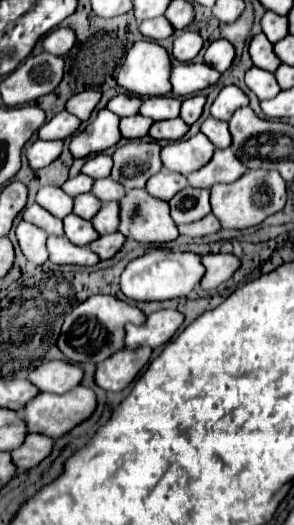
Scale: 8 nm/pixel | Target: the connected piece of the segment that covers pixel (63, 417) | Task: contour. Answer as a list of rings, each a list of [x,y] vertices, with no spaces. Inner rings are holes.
[[[79,384],[77,388],[73,388],[71,392],[67,392],[63,396],[49,394],[49,392],[39,392],[39,396],[29,400],[29,404],[25,404],[25,408],[19,410],[19,416],[27,424],[27,432],[37,432],[37,434],[57,438],[57,436],[63,436],[65,432],[69,432],[79,422],[83,422],[85,418],[89,418],[93,414],[95,406],[97,406],[95,392],[91,388],[85,388],[85,386]]]

